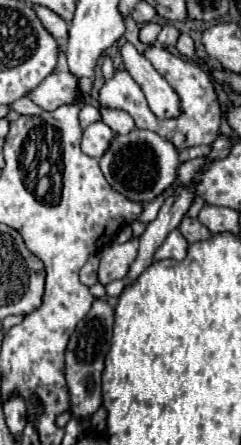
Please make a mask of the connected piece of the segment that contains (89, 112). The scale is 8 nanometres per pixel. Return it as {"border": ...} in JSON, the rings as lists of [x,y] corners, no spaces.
{"border":[[[86,103],[86,105],[80,109],[80,115],[78,115],[78,119],[80,119],[80,127],[84,129],[84,127],[88,127],[90,123],[98,121],[98,119],[100,119],[100,113],[98,113],[98,109],[96,109],[94,105]]]}

